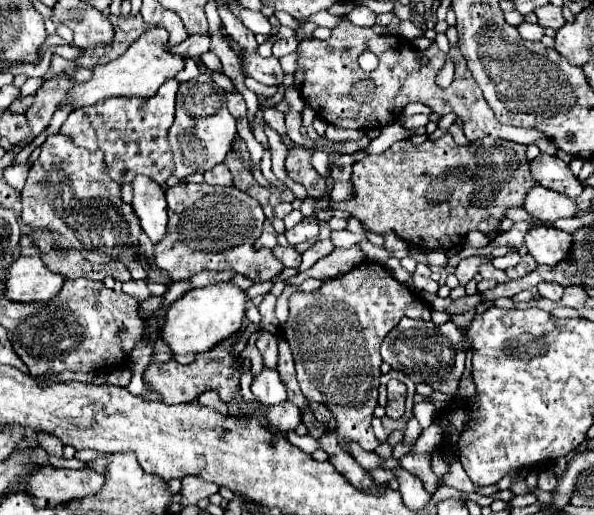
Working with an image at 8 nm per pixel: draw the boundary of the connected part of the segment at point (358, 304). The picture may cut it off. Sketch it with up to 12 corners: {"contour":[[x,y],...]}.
{"contour":[[361,263],[289,297],[281,333],[307,401],[375,451],[379,347],[431,309]]}

